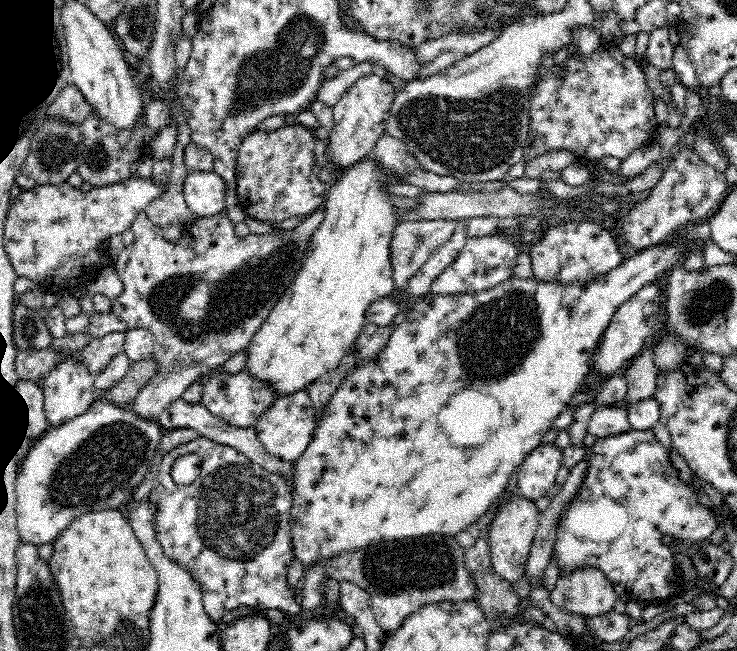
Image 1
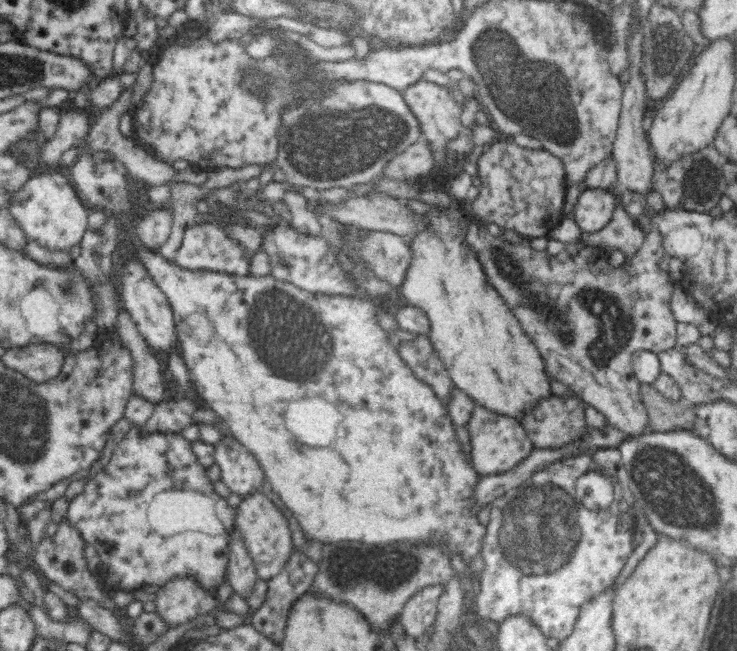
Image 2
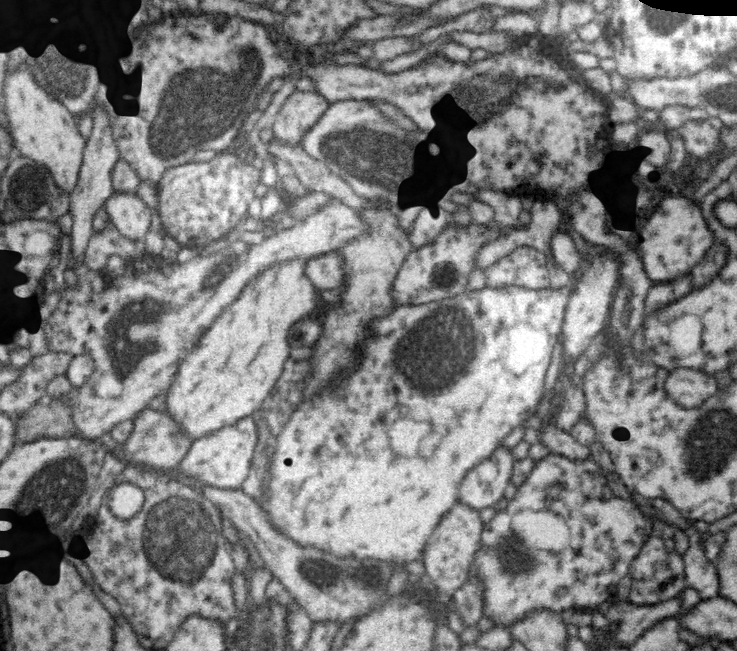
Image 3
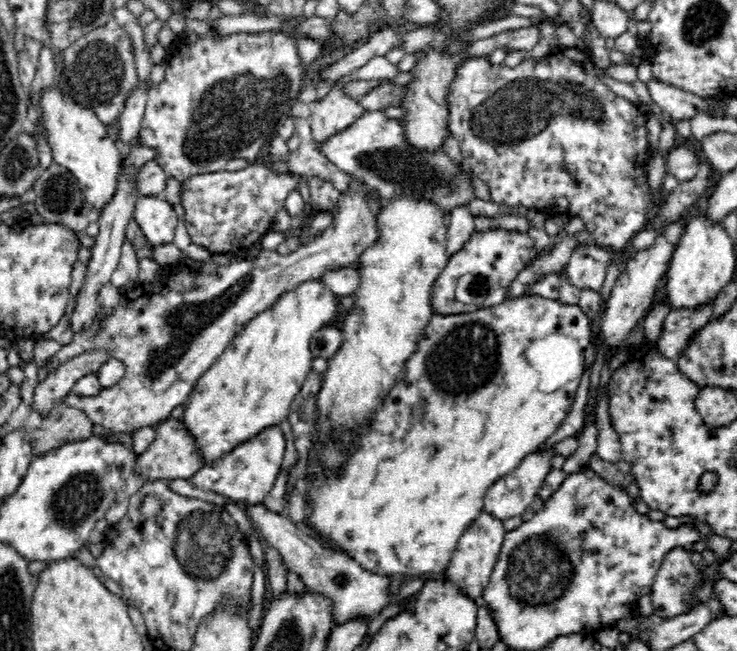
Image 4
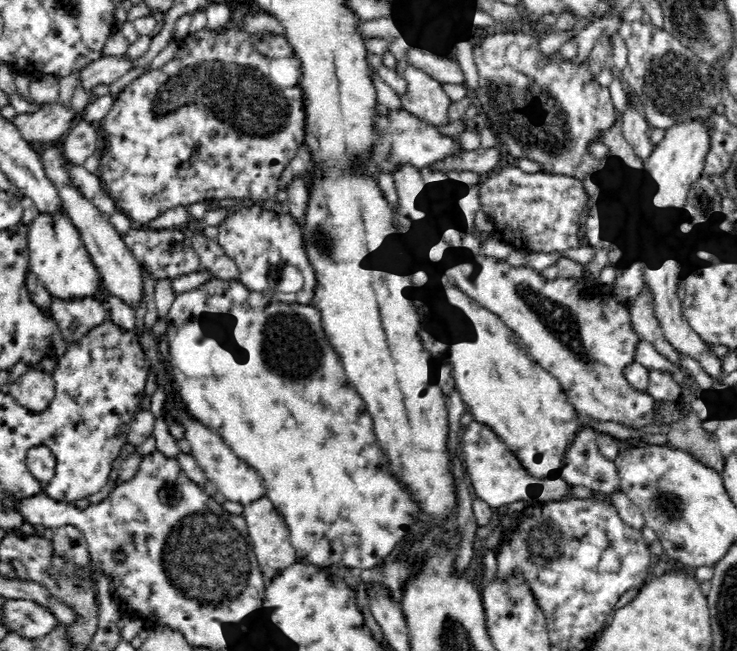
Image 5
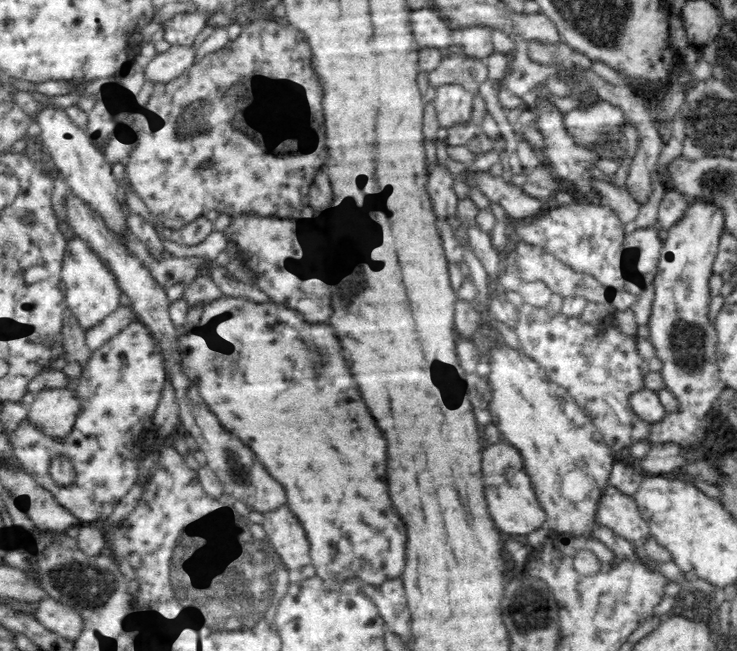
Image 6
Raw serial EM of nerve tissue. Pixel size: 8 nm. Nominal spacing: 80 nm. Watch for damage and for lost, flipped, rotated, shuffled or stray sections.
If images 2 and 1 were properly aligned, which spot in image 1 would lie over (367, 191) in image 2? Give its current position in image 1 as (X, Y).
(428, 185)

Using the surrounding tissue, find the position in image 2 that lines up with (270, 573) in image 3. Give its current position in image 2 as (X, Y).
(448, 561)

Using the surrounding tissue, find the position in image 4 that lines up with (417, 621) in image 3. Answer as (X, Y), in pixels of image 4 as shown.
(439, 633)

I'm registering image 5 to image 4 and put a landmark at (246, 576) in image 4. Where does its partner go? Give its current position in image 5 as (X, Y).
(498, 574)

